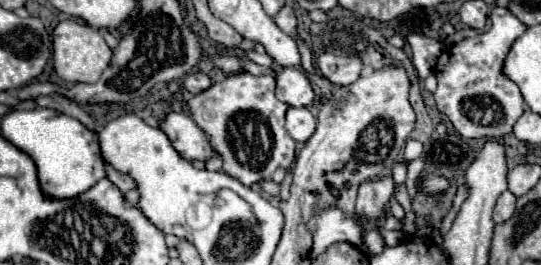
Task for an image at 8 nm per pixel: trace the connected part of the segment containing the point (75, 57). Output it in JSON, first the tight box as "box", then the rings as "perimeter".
{"box":[52,20,112,82],"perimeter":[[[62,20],[54,28],[52,48],[54,48],[54,52],[52,52],[54,70],[66,82],[96,82],[112,56],[112,50],[104,42],[102,34],[96,28],[76,22],[76,20]]]}

